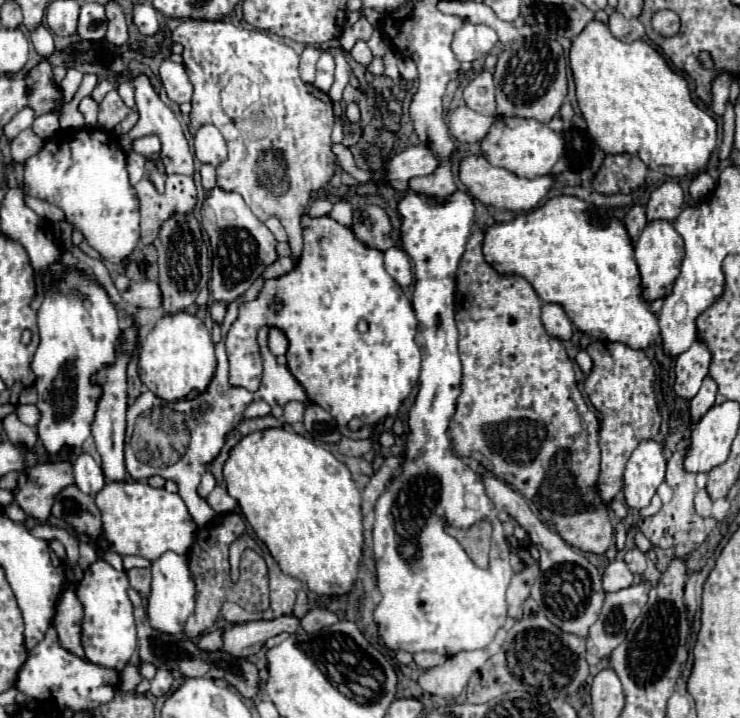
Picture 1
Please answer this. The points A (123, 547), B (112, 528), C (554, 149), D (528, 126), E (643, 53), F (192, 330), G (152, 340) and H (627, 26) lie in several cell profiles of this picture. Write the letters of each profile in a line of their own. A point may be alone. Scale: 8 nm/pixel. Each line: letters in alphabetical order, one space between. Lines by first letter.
A B
C D
E
F G
H

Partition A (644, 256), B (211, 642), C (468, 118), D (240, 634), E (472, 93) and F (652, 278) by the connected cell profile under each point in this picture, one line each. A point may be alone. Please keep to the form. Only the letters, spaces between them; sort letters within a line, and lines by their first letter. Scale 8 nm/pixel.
A F
B
C
D
E

